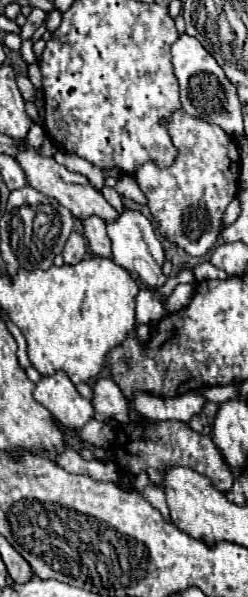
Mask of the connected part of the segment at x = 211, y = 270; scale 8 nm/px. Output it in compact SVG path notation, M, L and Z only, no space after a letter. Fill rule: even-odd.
M202 262L202 264L194 264L194 268L190 268L194 272L194 278L198 282L202 280L212 280L212 278L226 278L226 274L218 268L214 268L210 262Z

